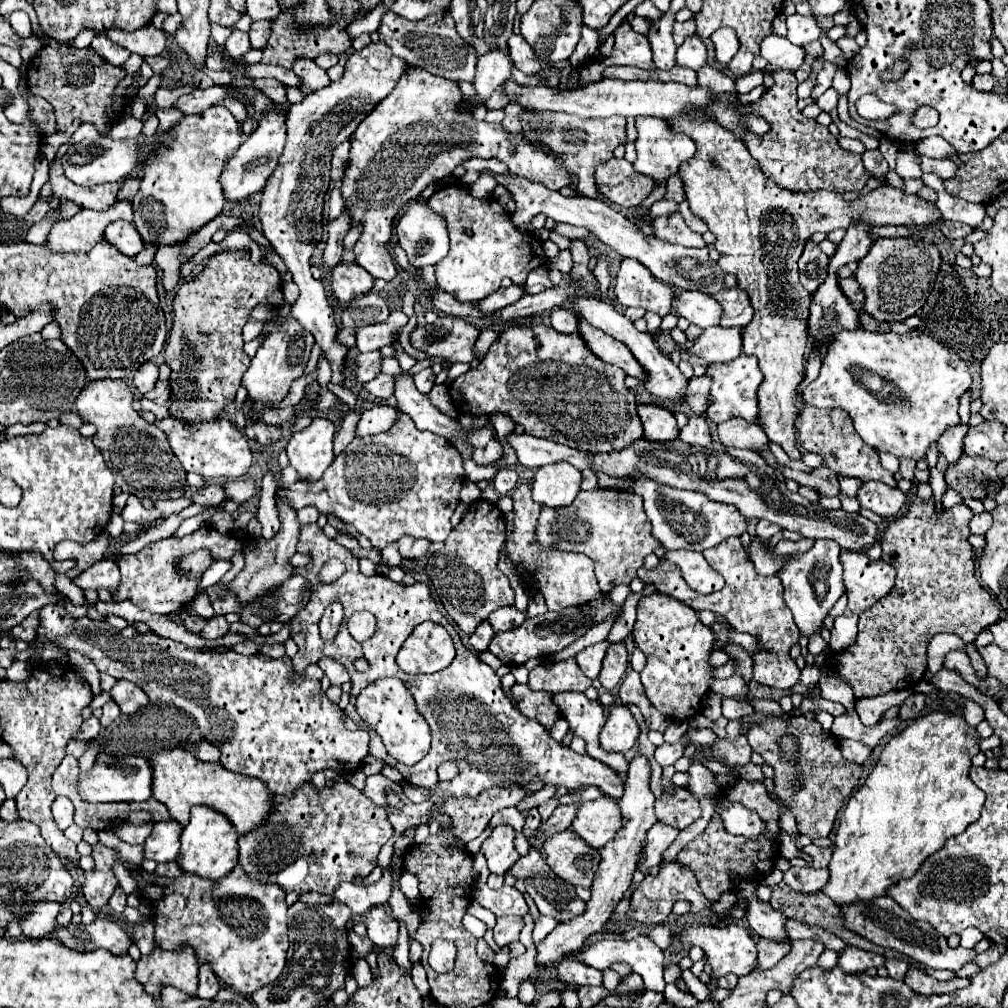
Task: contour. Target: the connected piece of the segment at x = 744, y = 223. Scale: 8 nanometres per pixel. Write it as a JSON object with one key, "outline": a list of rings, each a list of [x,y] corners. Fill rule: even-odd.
{"outline":[[[687,111],[677,113],[669,125],[673,133],[685,133],[697,141],[697,155],[685,161],[679,169],[685,199],[689,201],[693,215],[705,221],[715,235],[715,249],[721,253],[721,259],[717,261],[719,267],[725,273],[737,275],[737,285],[749,293],[755,309],[753,321],[743,327],[743,353],[755,355],[765,373],[759,389],[759,423],[769,441],[779,443],[791,459],[799,459],[801,451],[795,447],[793,421],[799,415],[795,401],[807,355],[805,321],[809,317],[811,297],[811,293],[799,285],[797,271],[797,259],[805,241],[815,231],[829,233],[857,223],[931,225],[943,217],[933,203],[919,201],[919,195],[909,195],[891,185],[877,187],[853,201],[845,201],[843,193],[827,189],[815,193],[789,193],[761,173],[745,143],[721,127],[715,117],[701,111]]]}

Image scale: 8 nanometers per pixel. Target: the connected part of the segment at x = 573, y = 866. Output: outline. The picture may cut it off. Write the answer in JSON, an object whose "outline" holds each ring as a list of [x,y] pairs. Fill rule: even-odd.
{"outline":[[[573,829],[549,837],[543,843],[543,855],[547,857],[547,865],[555,875],[575,887],[581,885],[585,889],[591,887],[601,859],[599,851],[577,837]]]}

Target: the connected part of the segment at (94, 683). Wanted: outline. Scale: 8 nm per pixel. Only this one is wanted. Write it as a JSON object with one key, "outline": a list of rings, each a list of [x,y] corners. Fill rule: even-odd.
{"outline":[[[69,651],[67,655],[69,655],[69,663],[89,681],[93,693],[99,695],[101,693],[101,687],[99,687],[99,671],[93,665],[93,661],[89,657],[85,657],[83,653],[79,653],[79,651]]]}

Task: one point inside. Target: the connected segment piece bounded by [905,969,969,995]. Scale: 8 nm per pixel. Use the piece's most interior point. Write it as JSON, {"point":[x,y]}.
{"point":[920,983]}

